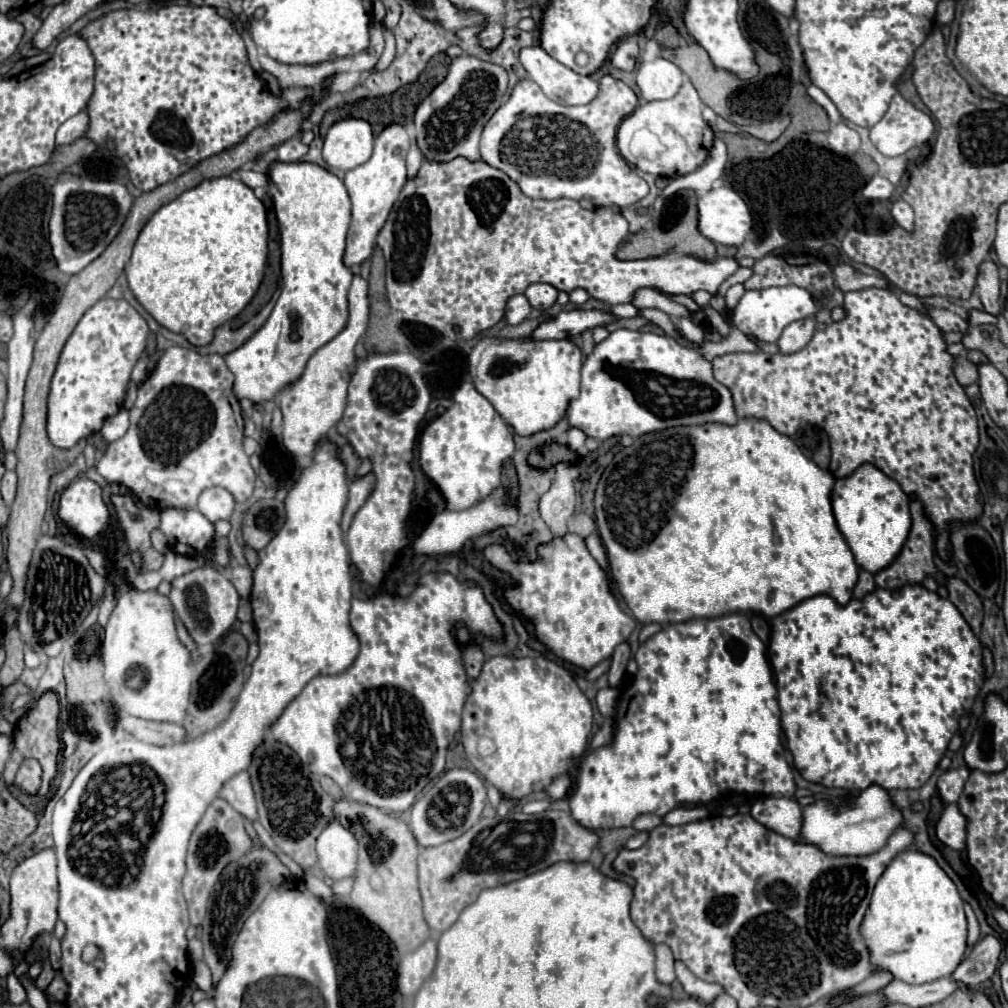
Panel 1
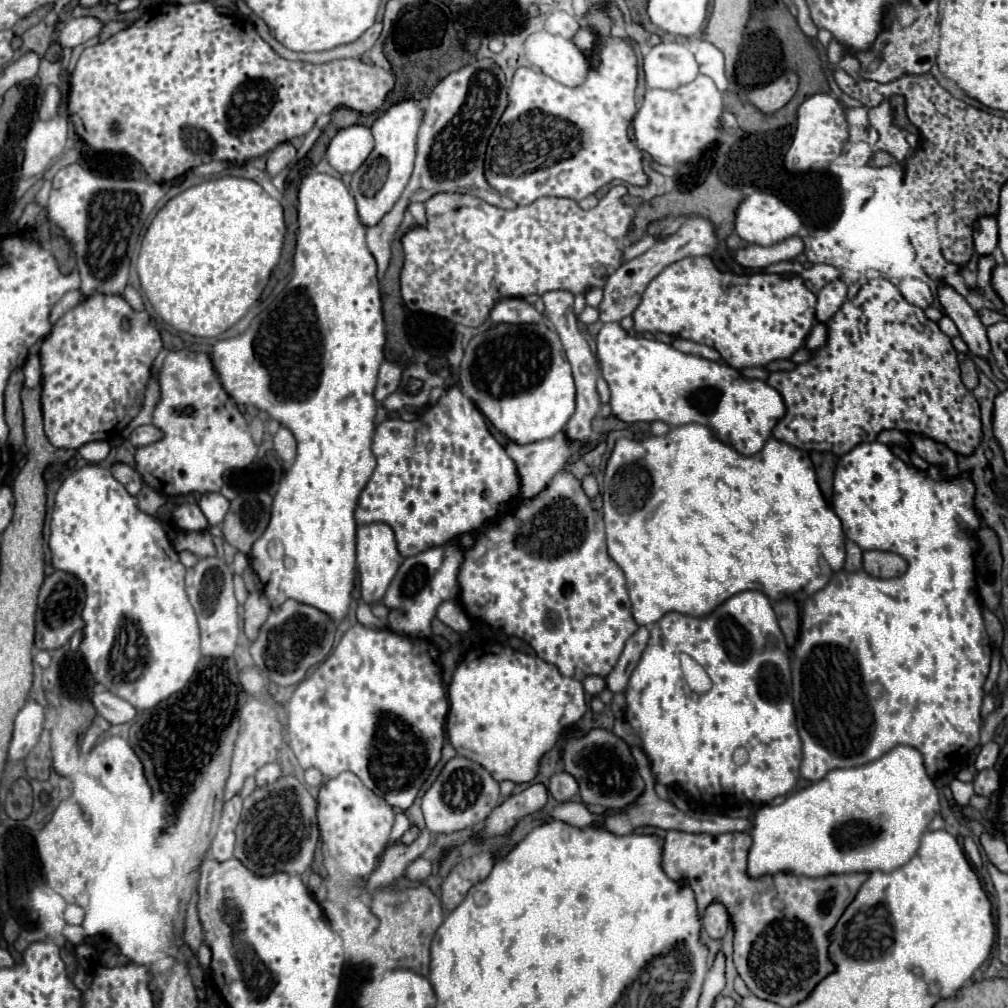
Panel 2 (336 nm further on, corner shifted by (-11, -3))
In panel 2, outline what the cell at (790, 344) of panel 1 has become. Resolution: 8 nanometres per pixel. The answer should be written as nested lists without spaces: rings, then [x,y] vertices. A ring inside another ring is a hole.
[[[842,276],[830,284],[826,284],[820,292],[818,292],[818,304],[816,304],[816,320],[818,322],[828,322],[842,306],[842,302],[846,300],[846,284],[842,280]]]

